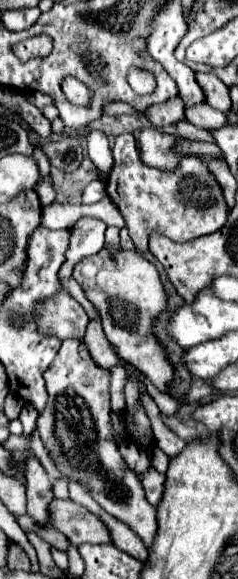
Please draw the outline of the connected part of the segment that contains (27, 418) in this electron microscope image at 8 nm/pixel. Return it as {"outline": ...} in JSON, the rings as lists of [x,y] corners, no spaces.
{"outline":[[[25,404],[25,406],[21,408],[19,420],[21,420],[21,424],[23,424],[23,432],[25,432],[25,434],[31,434],[31,432],[33,432],[35,422],[37,422],[37,416],[39,416],[39,412],[37,412],[31,404]]]}

